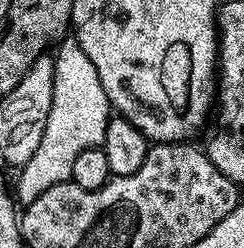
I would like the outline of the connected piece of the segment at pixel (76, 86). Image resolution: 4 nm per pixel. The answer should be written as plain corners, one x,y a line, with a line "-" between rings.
73,34
65,36
58,43
58,48
57,54
54,53
53,56
55,61
53,106
49,110
48,118
51,122
51,128
45,126
45,134
41,134
41,146
37,146
37,151
33,154
33,158
29,158
29,162
23,165
18,173
18,176
20,176
17,200
23,206
33,203
38,196
45,194
45,190
49,190
49,186
57,186
58,184
70,181
73,161
77,158
77,154
81,154
81,150
89,150
90,148
97,148
102,145
107,124
113,115
113,105
107,100
107,95
97,75
97,68
93,66
93,62
89,61
88,55
81,50
81,46
75,36

